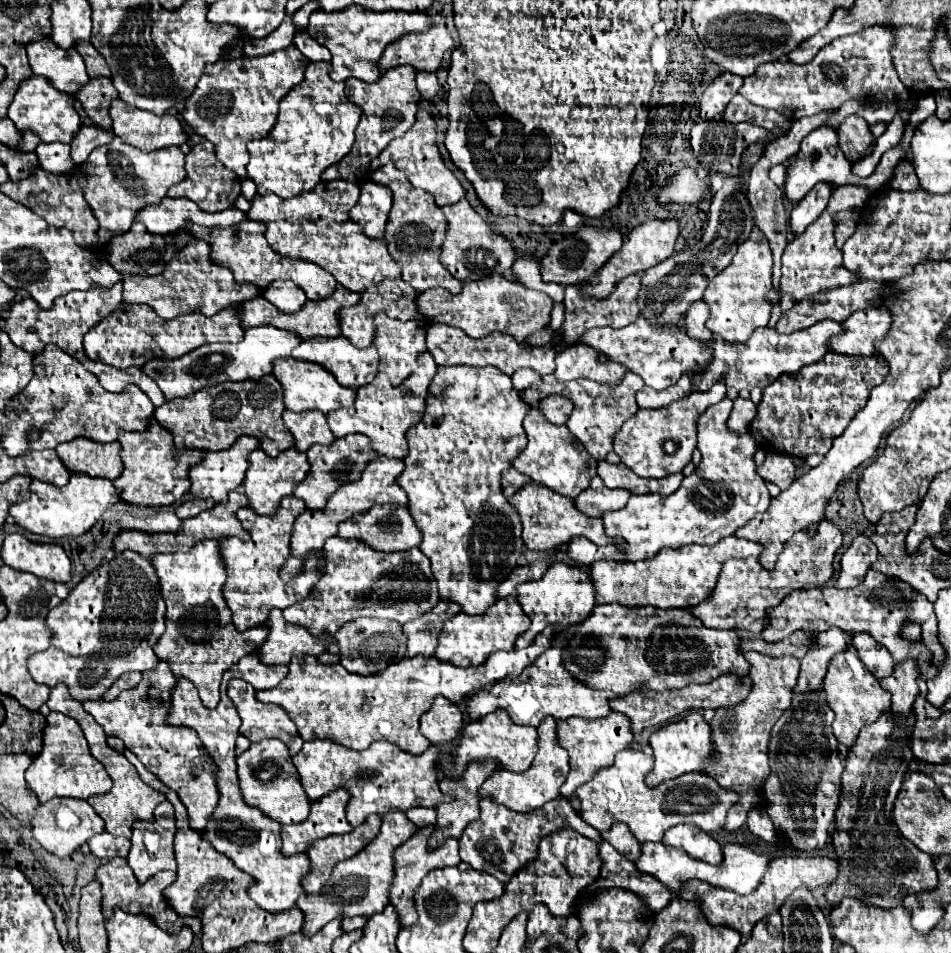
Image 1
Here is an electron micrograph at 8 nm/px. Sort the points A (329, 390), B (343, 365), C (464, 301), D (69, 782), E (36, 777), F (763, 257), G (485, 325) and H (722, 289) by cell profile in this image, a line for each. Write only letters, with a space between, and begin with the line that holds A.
A
B
C G
D E
F H

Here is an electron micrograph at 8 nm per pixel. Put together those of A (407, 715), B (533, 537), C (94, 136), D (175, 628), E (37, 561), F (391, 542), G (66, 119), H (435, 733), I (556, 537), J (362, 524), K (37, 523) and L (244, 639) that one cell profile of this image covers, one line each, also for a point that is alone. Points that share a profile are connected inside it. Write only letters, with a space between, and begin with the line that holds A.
A
B I
C
D L
E
F J
G
H
K

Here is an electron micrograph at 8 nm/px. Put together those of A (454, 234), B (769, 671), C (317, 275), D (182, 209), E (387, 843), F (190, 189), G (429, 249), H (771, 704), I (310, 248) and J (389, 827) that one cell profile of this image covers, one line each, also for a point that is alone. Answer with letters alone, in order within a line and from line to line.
A
B H
C
D
E J
F
G
I

